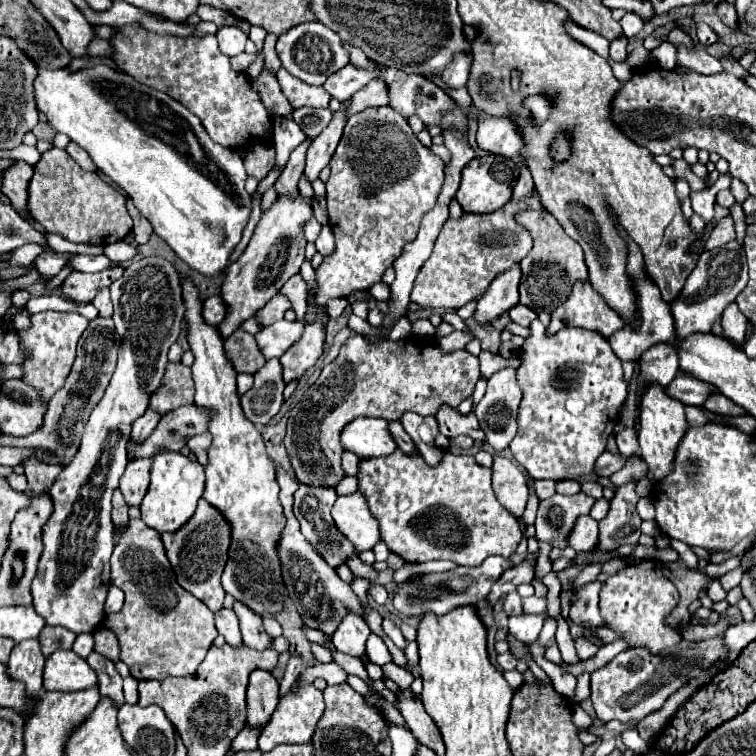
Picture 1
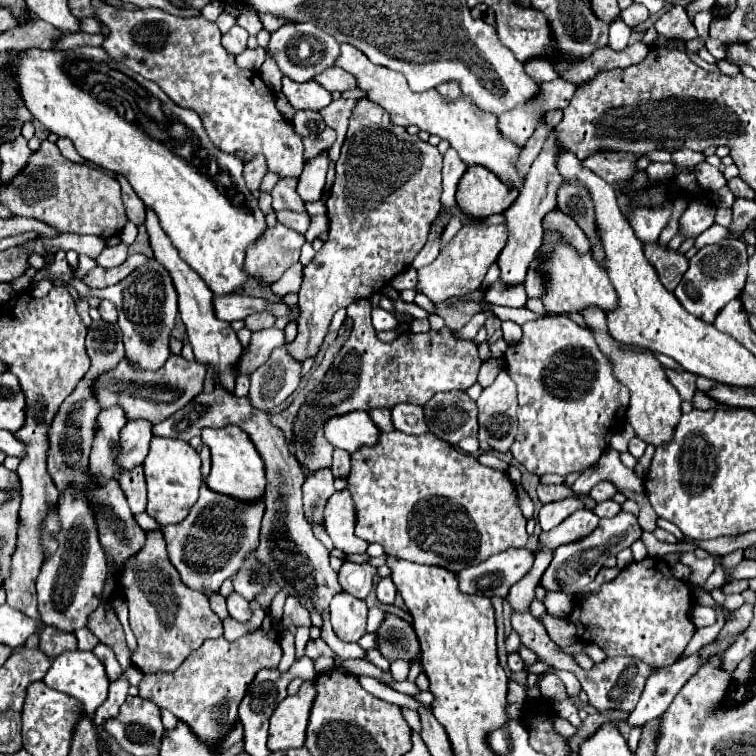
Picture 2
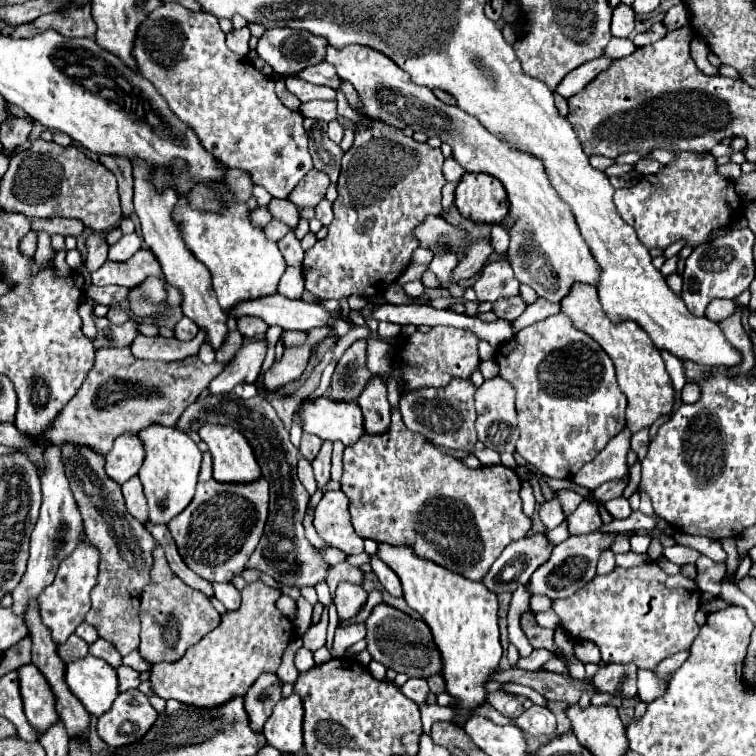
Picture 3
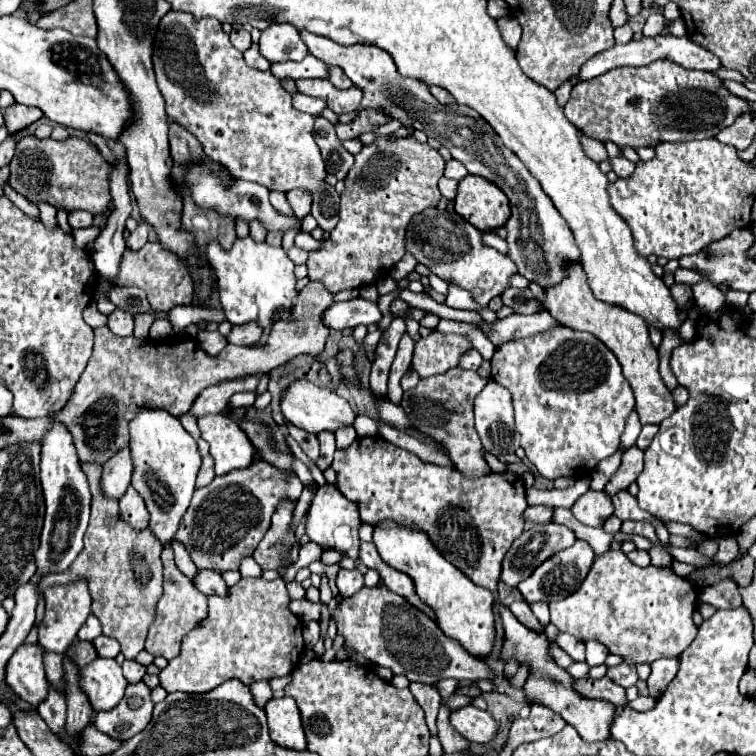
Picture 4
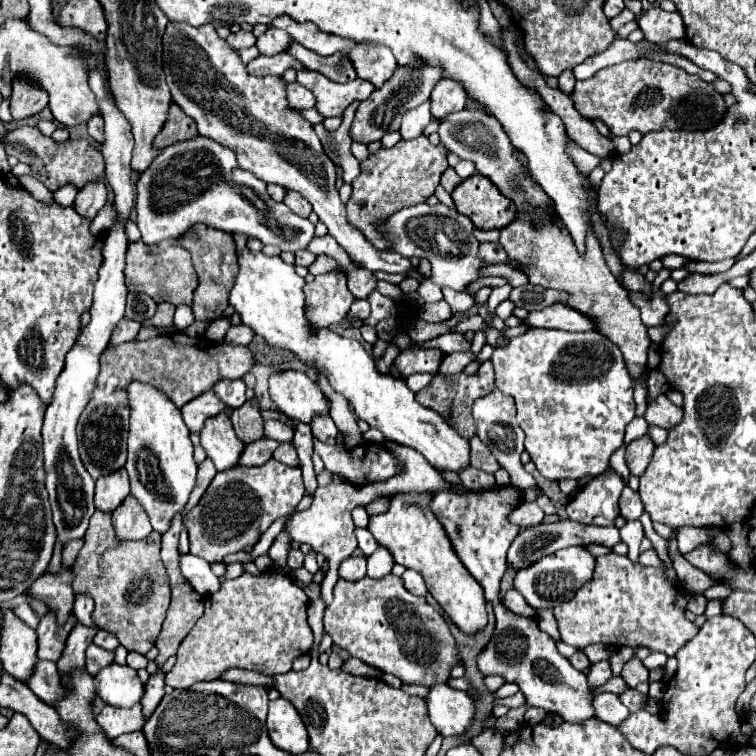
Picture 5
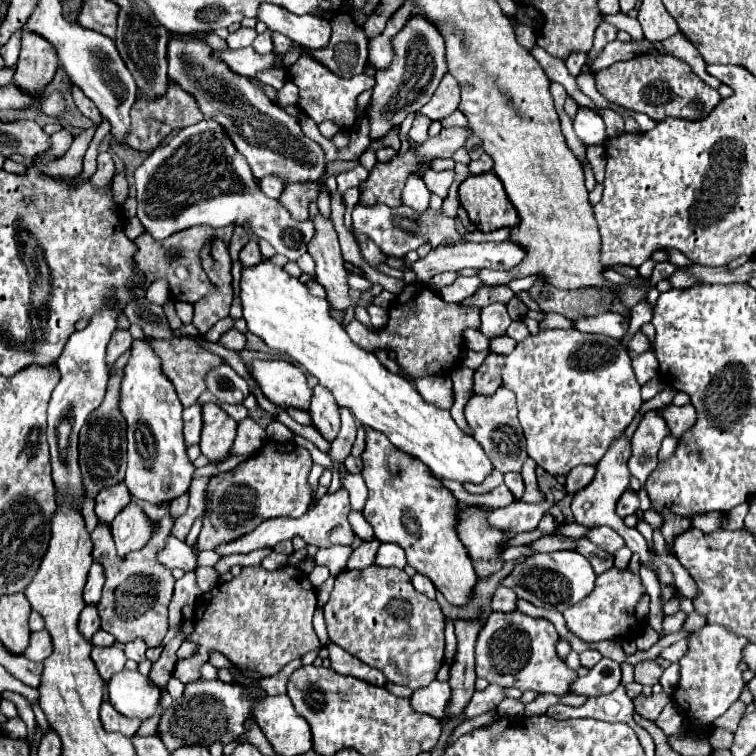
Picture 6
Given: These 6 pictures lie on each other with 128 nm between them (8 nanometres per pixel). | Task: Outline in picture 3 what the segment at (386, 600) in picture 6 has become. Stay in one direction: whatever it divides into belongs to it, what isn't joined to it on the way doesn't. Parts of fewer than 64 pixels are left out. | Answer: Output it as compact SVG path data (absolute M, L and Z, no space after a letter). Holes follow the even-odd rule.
M378 604L368 616L366 628L368 628L366 634L368 652L372 654L374 660L382 662L386 668L404 672L410 678L430 678L434 674L440 674L440 654L432 644L432 636L430 636L432 632L424 624L424 620L414 620L392 606ZM512 668L512 670L500 670L494 680L506 682L512 680L516 684L524 684L524 686L532 686L538 694L542 694L546 700L564 700L568 704L576 704L580 700L580 694L584 690L594 690L592 684L582 684L578 680L570 680L562 674L554 674L554 672L544 672L544 670L520 670L520 668Z

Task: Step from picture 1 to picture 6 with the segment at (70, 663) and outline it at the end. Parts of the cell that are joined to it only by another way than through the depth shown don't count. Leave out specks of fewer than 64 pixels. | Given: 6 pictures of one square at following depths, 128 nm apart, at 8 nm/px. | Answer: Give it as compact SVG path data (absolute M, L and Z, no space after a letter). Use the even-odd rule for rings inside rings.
M120 670L108 680L108 698L120 714L146 720L156 712L158 688L140 672Z

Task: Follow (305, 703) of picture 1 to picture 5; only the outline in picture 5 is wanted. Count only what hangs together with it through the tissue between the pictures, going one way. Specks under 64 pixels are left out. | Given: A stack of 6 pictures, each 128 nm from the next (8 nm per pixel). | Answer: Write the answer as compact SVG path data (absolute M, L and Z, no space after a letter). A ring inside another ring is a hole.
M284 698L272 700L268 704L268 734L274 746L278 746L280 750L302 754L310 748L300 714Z

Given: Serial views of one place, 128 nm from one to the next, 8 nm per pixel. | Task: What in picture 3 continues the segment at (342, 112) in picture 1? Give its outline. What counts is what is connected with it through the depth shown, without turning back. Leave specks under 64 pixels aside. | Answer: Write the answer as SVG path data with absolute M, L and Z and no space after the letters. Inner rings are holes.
M312 170L308 172L300 184L290 192L290 202L296 204L298 208L314 208L326 194L327 188L330 186L330 180L326 172L322 170Z

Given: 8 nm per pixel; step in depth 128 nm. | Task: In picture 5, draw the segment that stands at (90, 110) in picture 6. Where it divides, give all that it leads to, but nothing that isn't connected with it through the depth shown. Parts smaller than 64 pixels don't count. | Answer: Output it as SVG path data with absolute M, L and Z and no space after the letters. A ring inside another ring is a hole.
M92 116L92 120L88 120L88 134L90 134L98 144L104 144L104 120Z

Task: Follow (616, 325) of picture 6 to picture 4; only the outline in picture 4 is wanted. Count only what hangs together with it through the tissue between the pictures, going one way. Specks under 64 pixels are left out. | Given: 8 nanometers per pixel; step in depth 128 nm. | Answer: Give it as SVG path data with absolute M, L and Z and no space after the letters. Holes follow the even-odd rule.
M536 312L530 316L522 314L510 314L496 322L480 322L476 324L494 346L502 346L504 342L534 336L538 332L544 332L552 326L556 326L556 320L550 316L550 312Z

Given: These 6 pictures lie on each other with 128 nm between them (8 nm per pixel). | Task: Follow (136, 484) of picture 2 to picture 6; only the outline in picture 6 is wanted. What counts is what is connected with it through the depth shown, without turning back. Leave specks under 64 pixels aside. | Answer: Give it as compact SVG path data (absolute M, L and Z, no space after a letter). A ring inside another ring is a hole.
M128 502L128 506L112 520L110 530L120 556L144 548L152 536L150 518L136 502Z

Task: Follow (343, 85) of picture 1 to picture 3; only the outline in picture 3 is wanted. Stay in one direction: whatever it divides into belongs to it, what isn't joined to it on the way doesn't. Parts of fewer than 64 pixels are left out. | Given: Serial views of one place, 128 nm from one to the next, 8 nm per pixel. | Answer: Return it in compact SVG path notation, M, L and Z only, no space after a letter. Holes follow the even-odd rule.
M324 62L324 64L316 64L312 68L304 68L304 72L300 72L300 78L304 78L306 82L312 84L322 84L322 86L330 86L334 90L338 90L340 86L340 76L336 74L336 70L332 68L332 64Z

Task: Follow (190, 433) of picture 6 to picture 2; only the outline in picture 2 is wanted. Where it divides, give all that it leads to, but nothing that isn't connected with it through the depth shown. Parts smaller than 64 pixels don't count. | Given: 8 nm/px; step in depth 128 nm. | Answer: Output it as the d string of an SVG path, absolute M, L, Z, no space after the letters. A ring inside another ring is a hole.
M275 326L268 330L258 330L252 334L252 342L248 346L248 352L242 354L240 358L240 366L238 372L242 374L252 374L252 370L256 370L258 366L262 366L274 348L286 344L284 340L283 330L277 329Z

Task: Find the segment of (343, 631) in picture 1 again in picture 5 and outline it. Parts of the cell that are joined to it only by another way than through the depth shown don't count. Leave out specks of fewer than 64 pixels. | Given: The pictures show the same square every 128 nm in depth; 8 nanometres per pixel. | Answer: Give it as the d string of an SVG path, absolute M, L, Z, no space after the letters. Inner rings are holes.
M350 556L338 568L338 578L348 580L348 582L362 580L364 576L366 576L366 558L364 556Z

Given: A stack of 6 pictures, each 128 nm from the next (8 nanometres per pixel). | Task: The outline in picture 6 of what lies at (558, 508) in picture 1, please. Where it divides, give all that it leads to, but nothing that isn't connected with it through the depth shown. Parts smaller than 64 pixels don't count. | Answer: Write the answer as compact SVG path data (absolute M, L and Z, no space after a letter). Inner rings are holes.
M512 502L504 508L496 508L490 512L490 524L508 532L508 534L520 534L530 532L538 526L544 512L550 508L548 502L540 504L528 504L528 502Z

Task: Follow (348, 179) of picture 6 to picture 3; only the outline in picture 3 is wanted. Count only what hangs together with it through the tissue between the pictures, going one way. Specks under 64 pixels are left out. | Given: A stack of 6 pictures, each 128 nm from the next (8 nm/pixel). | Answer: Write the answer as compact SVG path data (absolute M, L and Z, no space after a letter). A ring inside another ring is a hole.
M304 118L304 130L308 134L308 144L310 144L310 156L314 158L314 168L320 168L322 172L328 174L330 182L336 184L338 172L340 172L340 160L342 160L342 150L338 144L334 144L328 134L326 134L326 122L314 120L314 118Z

